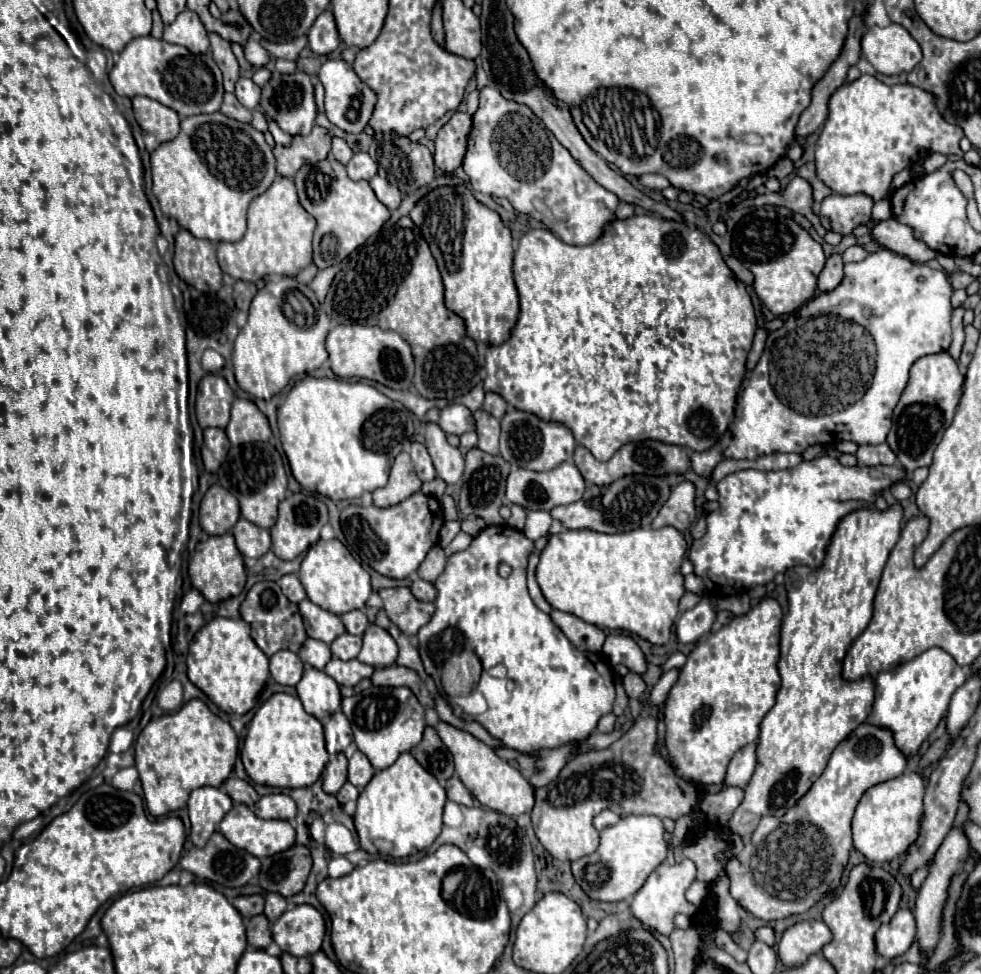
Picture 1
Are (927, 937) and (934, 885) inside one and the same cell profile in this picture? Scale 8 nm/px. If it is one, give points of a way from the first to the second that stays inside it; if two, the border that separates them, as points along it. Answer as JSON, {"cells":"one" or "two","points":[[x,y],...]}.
{"cells":"one","points":[[926,911]]}

